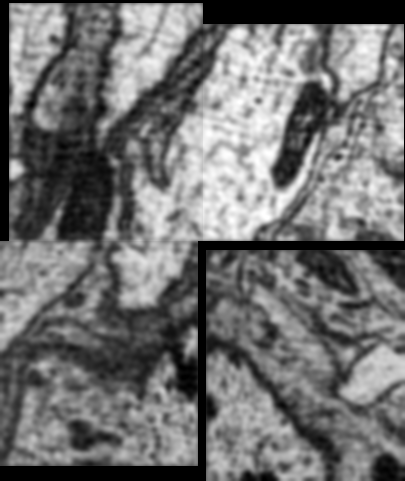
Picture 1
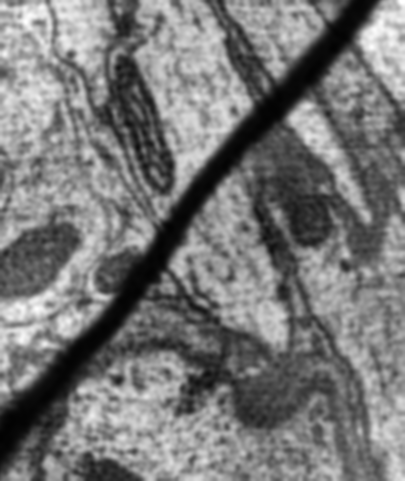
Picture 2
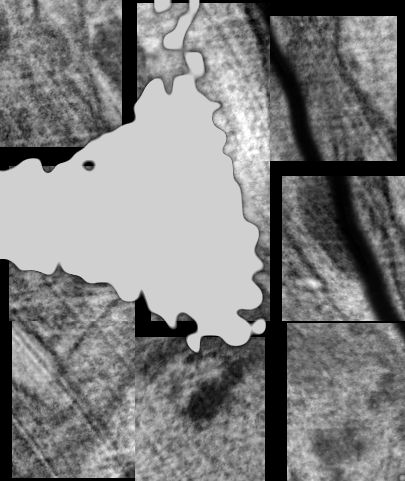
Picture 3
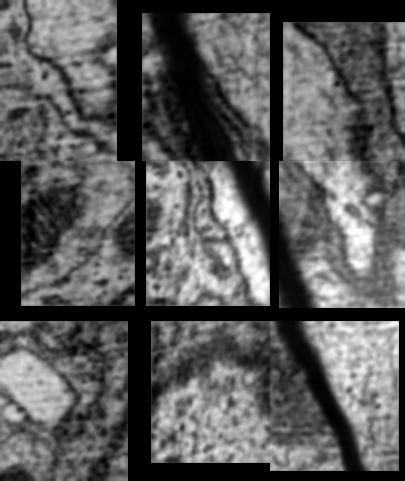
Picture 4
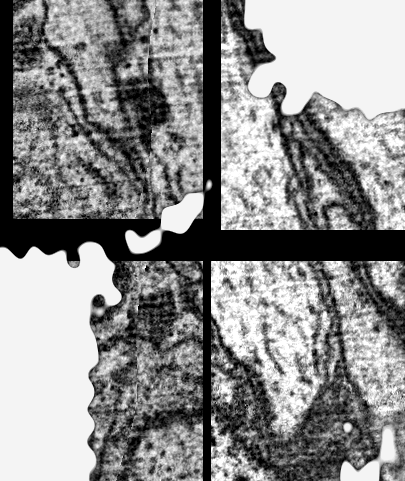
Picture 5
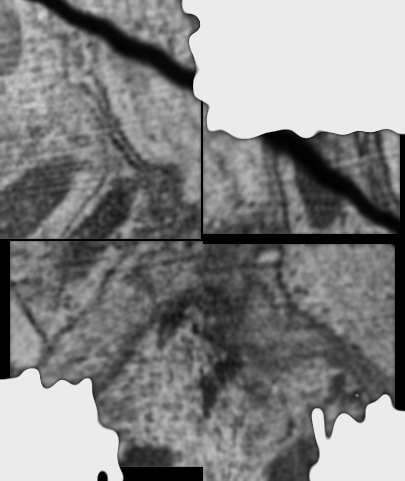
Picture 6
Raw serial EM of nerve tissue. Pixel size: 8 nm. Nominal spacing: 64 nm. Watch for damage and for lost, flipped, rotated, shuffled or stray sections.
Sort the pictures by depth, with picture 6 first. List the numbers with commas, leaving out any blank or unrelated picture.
6, 3, 1, 2, 4, 5

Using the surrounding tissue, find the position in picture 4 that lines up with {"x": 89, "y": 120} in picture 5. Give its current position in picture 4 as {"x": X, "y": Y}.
{"x": 80, "y": 124}

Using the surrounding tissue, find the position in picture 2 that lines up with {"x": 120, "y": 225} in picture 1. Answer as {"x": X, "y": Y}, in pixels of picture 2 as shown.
{"x": 263, "y": 222}

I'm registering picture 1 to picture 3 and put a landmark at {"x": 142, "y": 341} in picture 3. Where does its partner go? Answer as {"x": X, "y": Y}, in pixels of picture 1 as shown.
{"x": 245, "y": 323}

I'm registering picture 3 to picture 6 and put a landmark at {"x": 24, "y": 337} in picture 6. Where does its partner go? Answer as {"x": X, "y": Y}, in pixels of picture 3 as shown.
{"x": 33, "y": 354}

